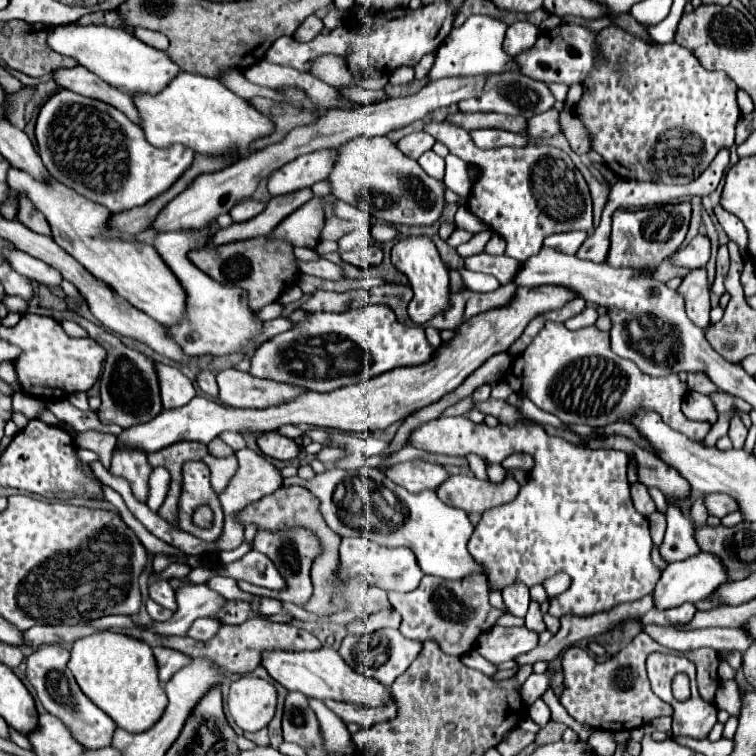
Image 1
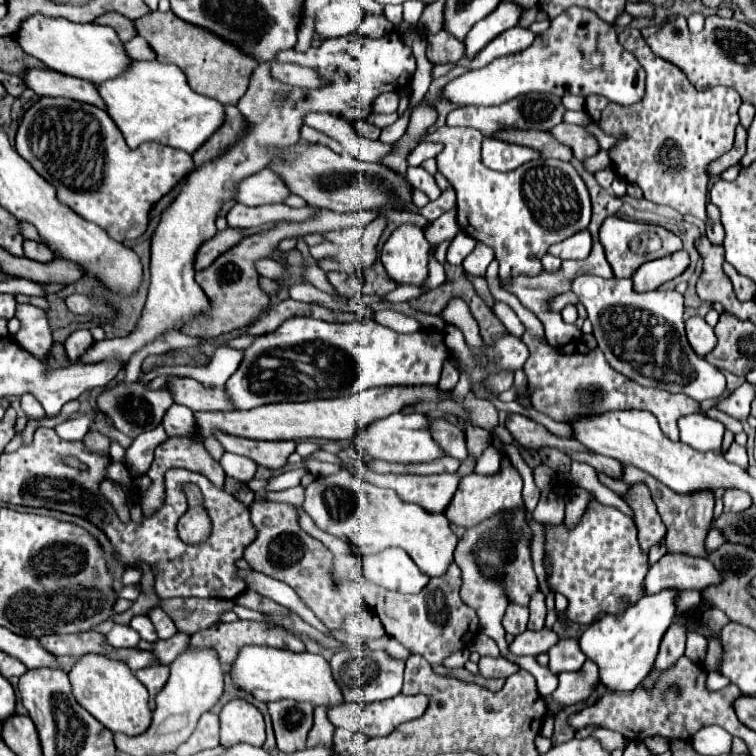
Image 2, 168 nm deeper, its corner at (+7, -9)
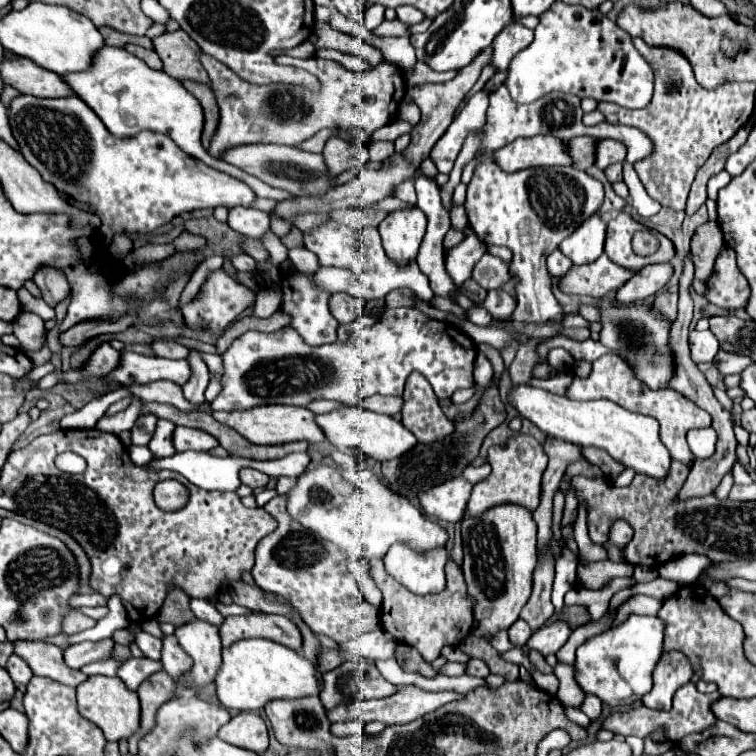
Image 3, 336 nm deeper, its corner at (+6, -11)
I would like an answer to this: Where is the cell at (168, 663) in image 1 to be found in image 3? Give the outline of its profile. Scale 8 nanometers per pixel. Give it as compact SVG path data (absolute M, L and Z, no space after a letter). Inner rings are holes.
M167 671L153 673L149 679L145 679L137 695L141 699L141 727L139 731L129 739L129 751L137 753L137 741L145 737L155 727L155 715L161 703L167 703L175 691L175 681L167 675Z

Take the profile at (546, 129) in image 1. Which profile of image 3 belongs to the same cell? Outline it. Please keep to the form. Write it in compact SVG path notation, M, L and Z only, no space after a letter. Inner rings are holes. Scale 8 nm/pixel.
M597 139L595 141L595 167L605 169L611 163L619 163L625 159L625 145L613 139Z

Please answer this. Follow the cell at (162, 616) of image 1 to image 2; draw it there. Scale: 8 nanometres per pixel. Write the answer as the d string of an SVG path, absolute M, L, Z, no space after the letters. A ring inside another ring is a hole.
M136 615L136 617L132 617L130 627L132 627L134 631L138 631L138 633L140 633L140 637L142 637L144 641L148 641L148 643L154 643L154 641L158 639L158 637L156 637L156 631L154 631L154 625L152 625L152 621L150 621L146 615Z

